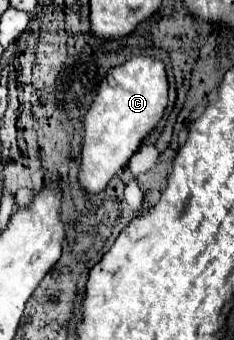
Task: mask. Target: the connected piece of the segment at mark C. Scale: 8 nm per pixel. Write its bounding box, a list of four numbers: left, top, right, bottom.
[79,55,167,195]

